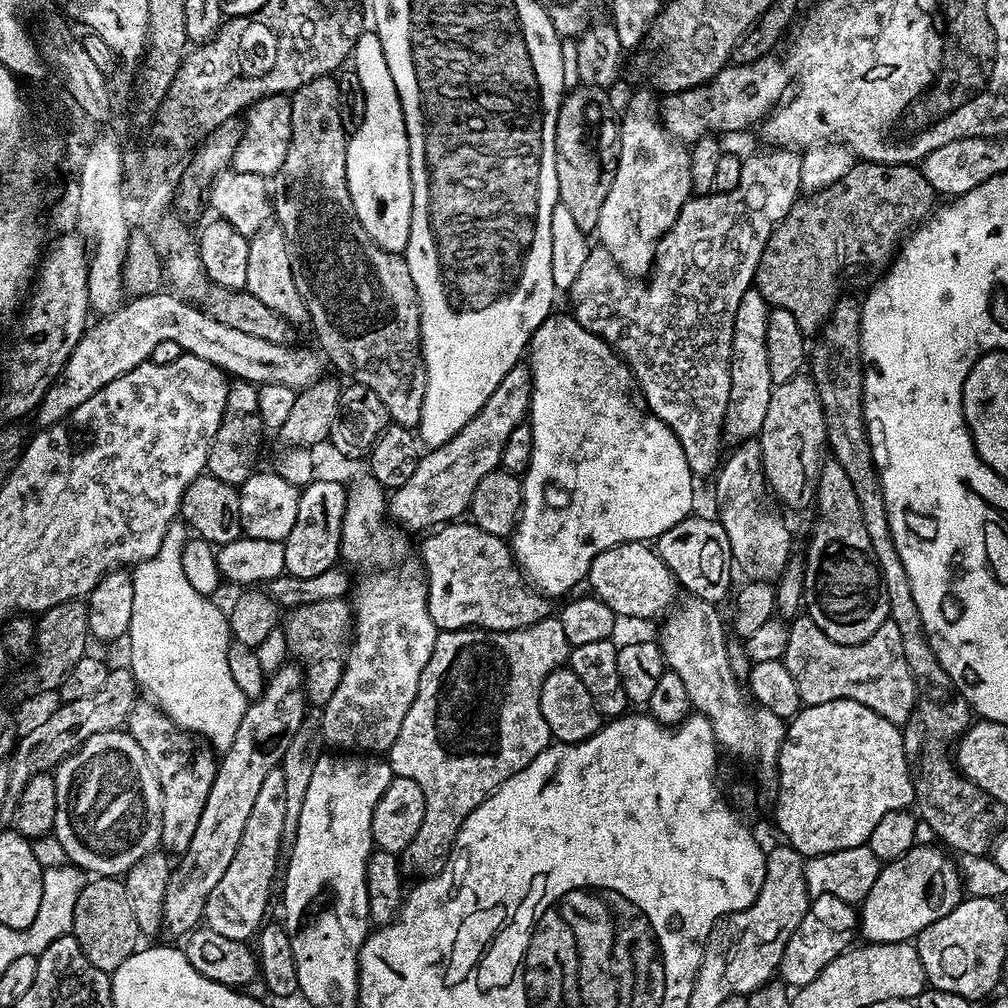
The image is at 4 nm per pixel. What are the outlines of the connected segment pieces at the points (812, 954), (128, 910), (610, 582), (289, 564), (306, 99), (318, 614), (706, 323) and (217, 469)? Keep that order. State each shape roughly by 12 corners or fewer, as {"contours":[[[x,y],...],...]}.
{"contours":[[[834,894],[811,897],[778,976],[804,988],[853,947],[858,912]],[[123,879],[85,883],[71,935],[109,974],[142,937]],[[647,543],[602,550],[586,577],[617,617],[652,620],[677,603]],[[345,485],[299,489],[285,568],[314,578],[340,560]],[[339,83],[291,93],[274,220],[319,351],[422,418],[420,303],[364,233]],[[326,598],[289,609],[289,657],[309,705],[338,690],[352,605]],[[801,153],[693,195],[644,285],[604,248],[570,289],[717,471],[734,314],[802,192]],[[228,385],[207,475],[253,479],[266,429],[257,385]]]}

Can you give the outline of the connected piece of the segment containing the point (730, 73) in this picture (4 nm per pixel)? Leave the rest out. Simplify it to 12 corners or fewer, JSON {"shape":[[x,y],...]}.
{"shape":[[769,54],[665,95],[664,129],[695,142],[757,125],[790,88]]}

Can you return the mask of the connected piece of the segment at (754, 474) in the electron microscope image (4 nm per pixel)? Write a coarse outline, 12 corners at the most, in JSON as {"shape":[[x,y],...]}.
{"shape":[[760,442],[715,473],[718,519],[749,581],[776,582],[788,524],[764,505]]}

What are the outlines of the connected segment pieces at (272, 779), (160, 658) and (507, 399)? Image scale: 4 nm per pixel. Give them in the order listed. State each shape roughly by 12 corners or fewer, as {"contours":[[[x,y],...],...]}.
{"contours":[[[283,767],[262,778],[203,923],[251,941],[265,923],[288,816]],[[183,520],[131,573],[127,667],[213,749],[250,701],[225,609],[190,586]],[[523,363],[450,442],[425,451],[387,515],[405,529],[459,521],[528,420]]]}

